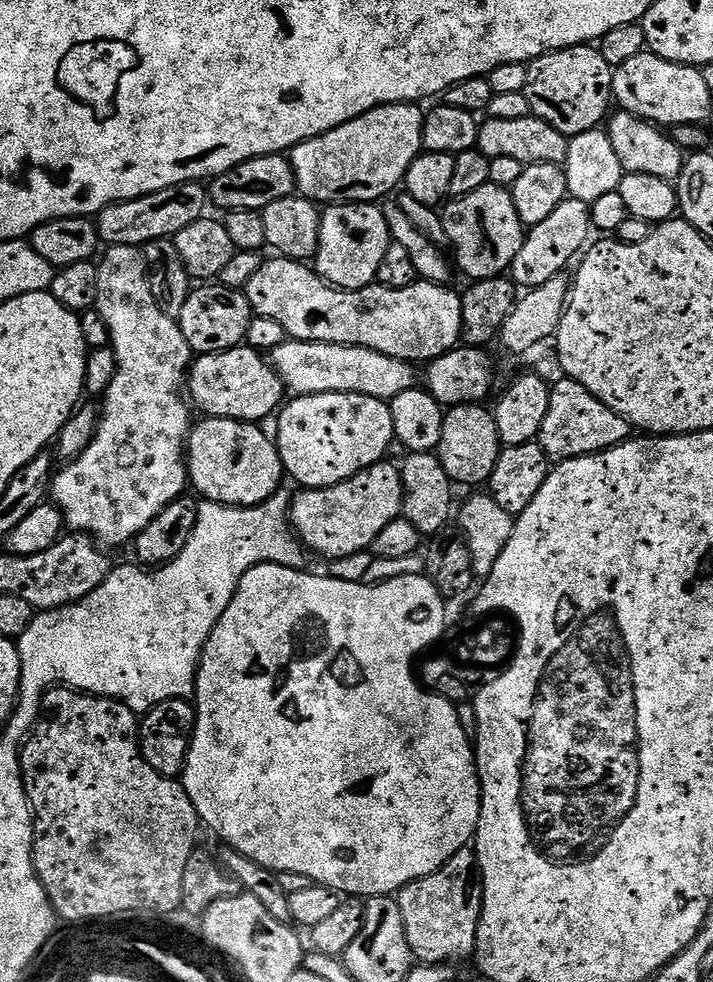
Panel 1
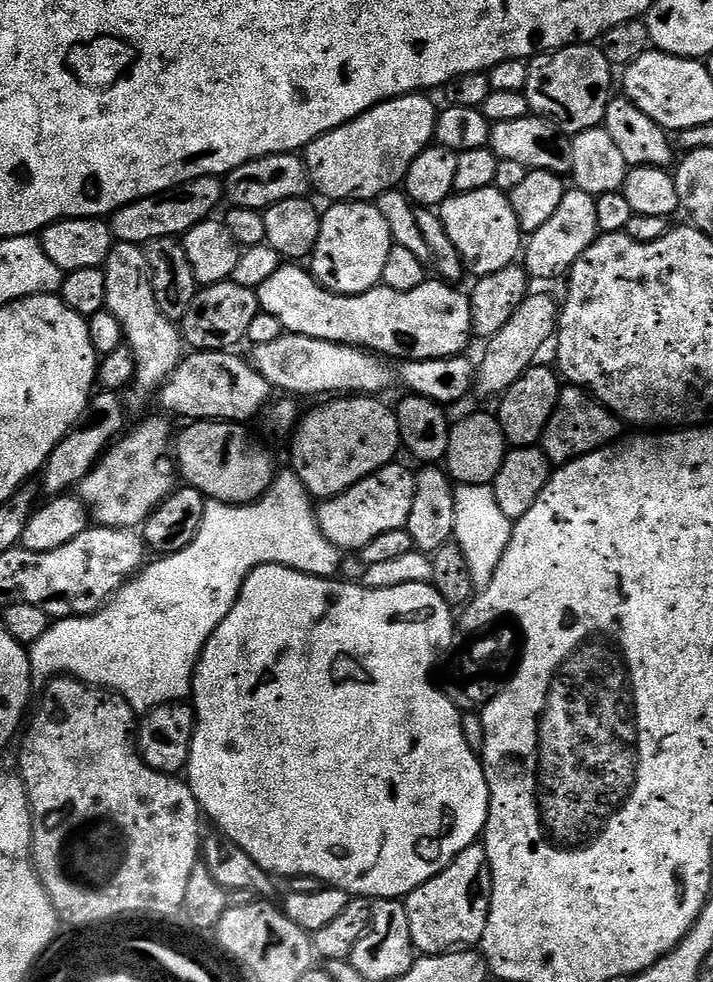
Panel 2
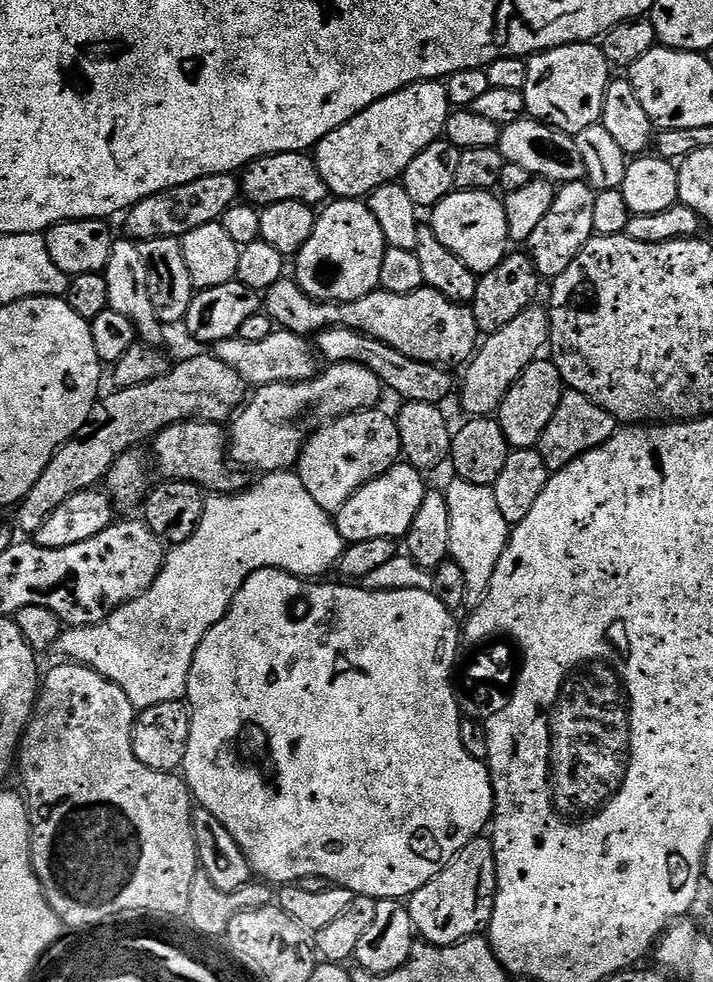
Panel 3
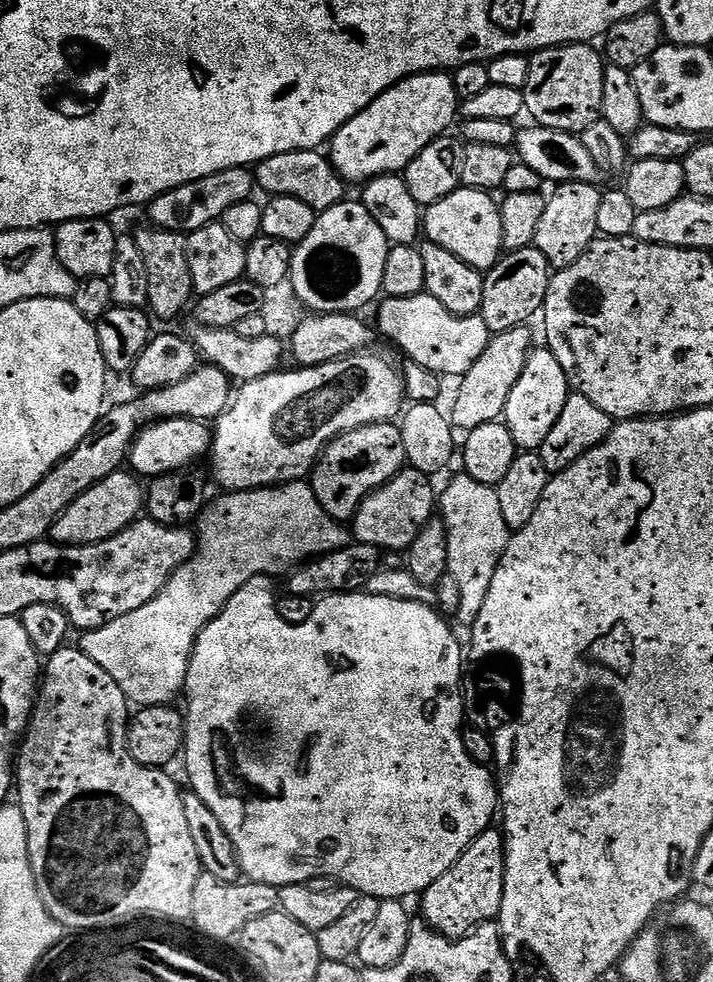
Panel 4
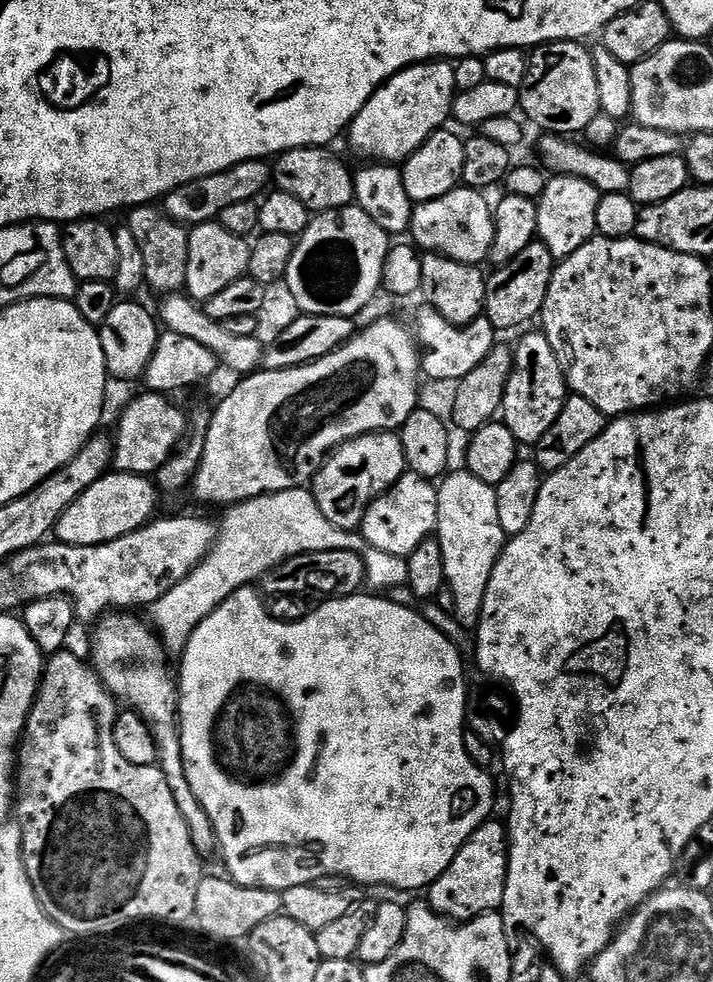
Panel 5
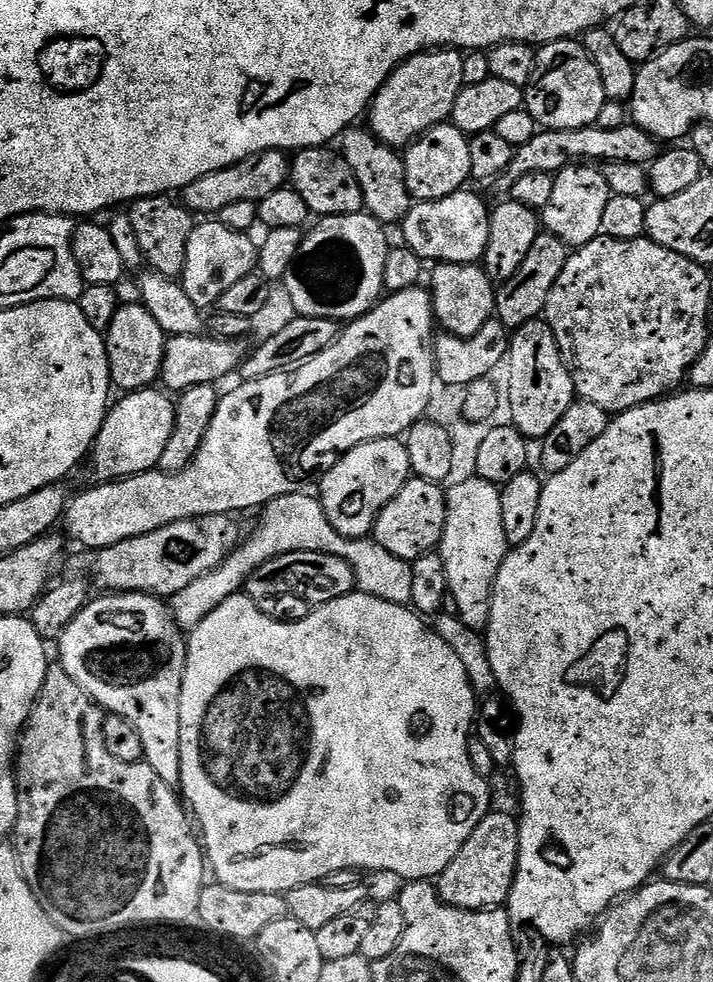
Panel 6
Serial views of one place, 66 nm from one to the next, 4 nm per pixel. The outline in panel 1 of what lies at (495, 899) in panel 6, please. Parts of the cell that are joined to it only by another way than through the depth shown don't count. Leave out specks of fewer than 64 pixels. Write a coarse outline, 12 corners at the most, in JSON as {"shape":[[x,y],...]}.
{"shape":[[471,847],[401,888],[421,965],[475,953],[484,876]]}

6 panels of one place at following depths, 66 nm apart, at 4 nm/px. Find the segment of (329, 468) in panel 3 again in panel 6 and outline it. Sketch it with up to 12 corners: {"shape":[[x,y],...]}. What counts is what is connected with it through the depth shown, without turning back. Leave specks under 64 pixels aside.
{"shape":[[362,442],[318,481],[330,526],[372,536],[412,476],[407,443]]}

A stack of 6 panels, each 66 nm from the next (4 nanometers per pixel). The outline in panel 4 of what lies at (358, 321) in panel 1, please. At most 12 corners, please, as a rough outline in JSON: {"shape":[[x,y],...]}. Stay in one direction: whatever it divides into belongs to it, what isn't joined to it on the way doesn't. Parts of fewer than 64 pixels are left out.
{"shape":[[427,294],[381,299],[374,319],[411,363],[459,378],[490,333]]}

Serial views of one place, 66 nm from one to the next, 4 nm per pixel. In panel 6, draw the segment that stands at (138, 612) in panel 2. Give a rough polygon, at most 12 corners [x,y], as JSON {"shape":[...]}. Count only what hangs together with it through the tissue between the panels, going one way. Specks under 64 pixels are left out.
{"shape":[[307,491],[264,505],[227,559],[171,597],[199,626],[258,566],[291,552],[346,558],[359,591],[411,605],[411,563],[330,526]]}

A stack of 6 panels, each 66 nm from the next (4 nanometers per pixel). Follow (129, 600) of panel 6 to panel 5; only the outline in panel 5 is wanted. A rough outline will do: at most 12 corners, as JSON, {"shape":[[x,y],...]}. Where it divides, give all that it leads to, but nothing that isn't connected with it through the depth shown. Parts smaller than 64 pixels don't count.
{"shape":[[95,625],[90,663],[152,725],[158,766],[201,861],[220,843],[186,778],[178,680],[155,627]]}

